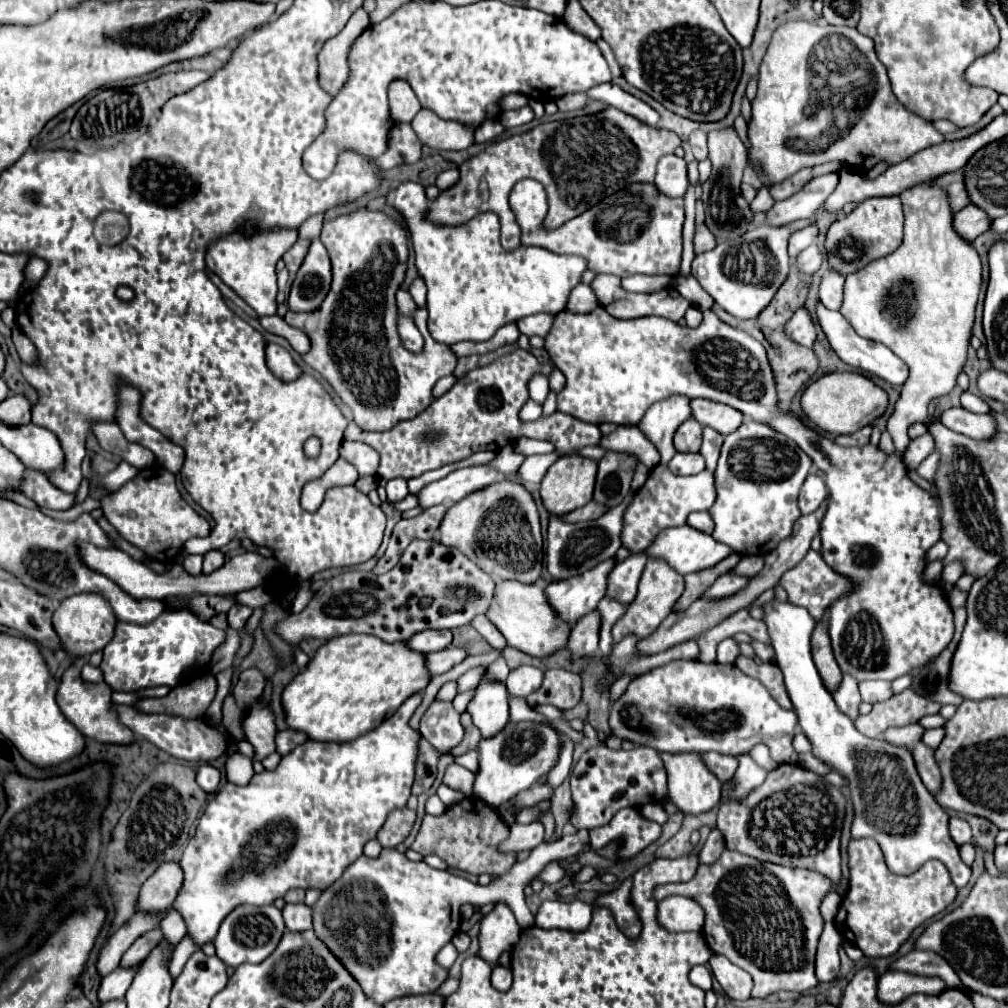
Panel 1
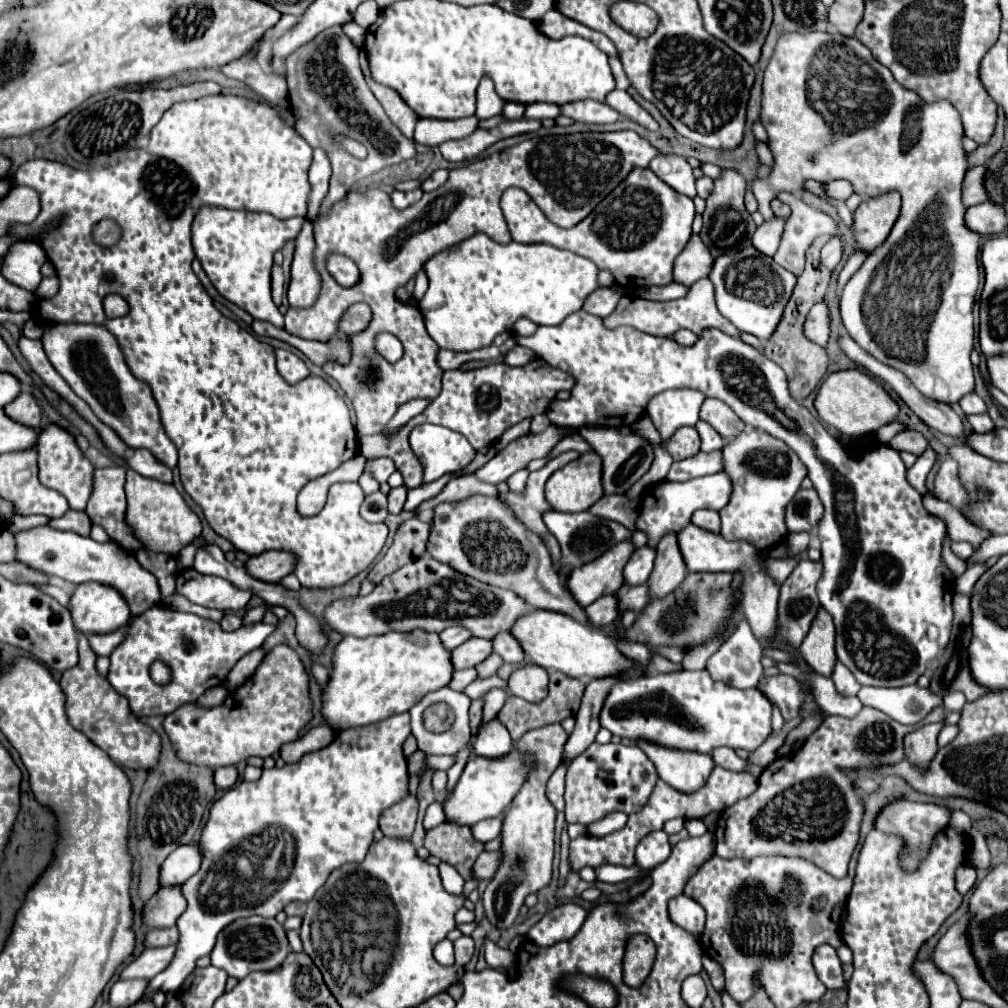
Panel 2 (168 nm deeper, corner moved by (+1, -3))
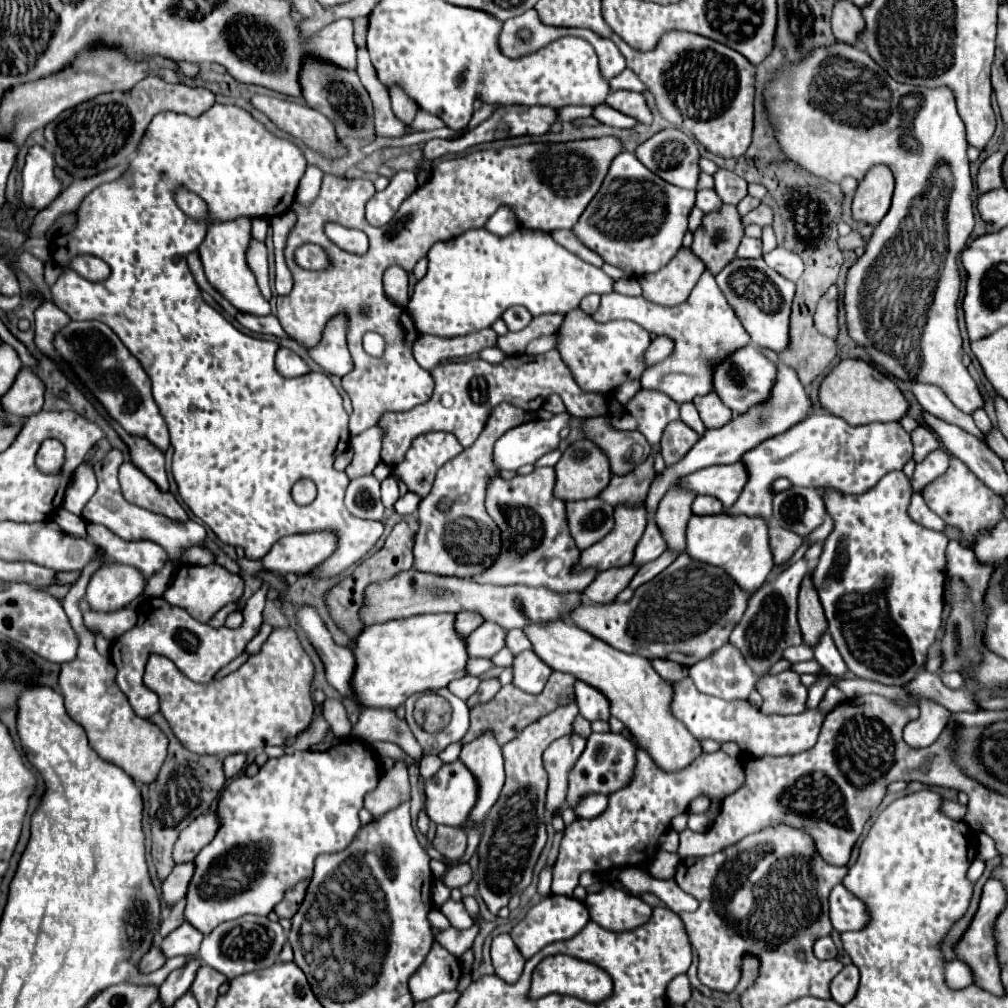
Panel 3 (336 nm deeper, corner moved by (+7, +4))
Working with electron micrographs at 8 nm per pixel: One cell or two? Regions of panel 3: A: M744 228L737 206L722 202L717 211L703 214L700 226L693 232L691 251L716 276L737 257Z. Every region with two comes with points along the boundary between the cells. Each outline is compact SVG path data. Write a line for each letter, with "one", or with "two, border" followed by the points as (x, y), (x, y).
A: one

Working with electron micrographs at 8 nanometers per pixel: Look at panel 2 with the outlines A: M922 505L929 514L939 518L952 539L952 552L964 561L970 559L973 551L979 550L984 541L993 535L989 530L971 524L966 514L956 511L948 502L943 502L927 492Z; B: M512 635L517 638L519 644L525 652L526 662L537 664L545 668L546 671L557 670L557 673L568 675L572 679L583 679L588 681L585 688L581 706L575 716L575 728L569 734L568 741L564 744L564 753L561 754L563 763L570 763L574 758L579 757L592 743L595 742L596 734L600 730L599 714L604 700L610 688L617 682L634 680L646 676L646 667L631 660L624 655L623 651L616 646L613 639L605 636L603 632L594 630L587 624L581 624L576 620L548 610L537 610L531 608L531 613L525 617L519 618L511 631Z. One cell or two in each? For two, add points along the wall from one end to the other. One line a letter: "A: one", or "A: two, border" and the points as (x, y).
A: two, border (952, 542), (966, 541), (973, 550)
B: two, border (587, 680), (603, 677), (613, 677), (621, 680)

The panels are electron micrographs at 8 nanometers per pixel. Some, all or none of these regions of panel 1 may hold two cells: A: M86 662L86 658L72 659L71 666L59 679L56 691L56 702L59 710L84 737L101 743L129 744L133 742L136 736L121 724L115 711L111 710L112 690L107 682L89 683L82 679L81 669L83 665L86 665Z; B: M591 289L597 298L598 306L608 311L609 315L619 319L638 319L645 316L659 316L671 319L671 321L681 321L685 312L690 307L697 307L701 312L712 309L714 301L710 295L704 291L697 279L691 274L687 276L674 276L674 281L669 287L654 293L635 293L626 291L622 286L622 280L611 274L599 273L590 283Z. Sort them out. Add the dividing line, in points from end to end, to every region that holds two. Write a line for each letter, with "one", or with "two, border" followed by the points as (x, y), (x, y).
A: one
B: two, border (670, 286), (681, 295), (692, 305)

